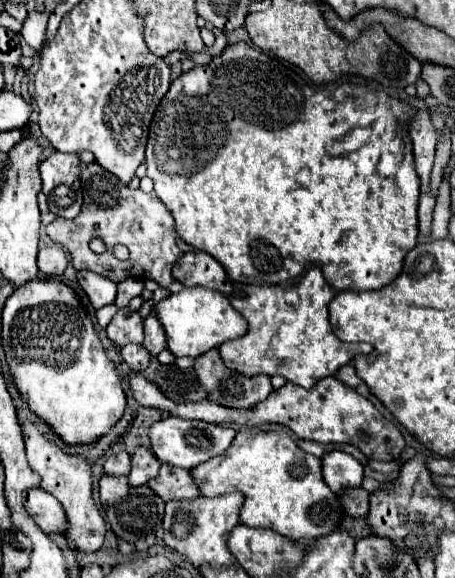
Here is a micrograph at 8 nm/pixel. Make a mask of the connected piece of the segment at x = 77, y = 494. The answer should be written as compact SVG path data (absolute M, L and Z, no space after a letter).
M25 421L23 425L23 437L25 437L25 449L27 449L27 461L35 473L41 475L41 489L51 493L59 499L67 513L67 539L73 549L81 551L97 551L103 545L105 539L105 519L101 511L97 509L93 501L93 479L91 479L91 467L83 455L73 455L57 447L45 433L39 431L39 427L31 421Z

